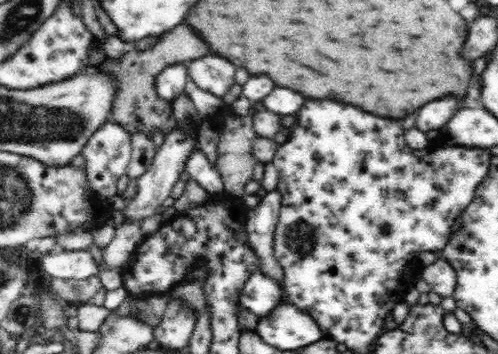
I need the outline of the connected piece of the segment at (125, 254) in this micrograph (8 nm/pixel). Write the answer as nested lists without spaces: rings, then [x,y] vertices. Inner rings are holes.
[[[130,220],[115,228],[115,237],[103,250],[104,262],[112,268],[125,267],[132,251],[144,240],[146,236],[141,229],[142,220]]]

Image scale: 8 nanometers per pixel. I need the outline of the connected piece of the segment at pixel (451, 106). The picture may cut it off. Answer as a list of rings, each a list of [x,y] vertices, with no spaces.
[[[440,98],[440,100],[428,102],[418,110],[416,128],[422,132],[440,130],[458,112],[458,108],[460,108],[458,98]]]

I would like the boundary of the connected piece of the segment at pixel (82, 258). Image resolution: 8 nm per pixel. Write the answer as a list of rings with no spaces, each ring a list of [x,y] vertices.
[[[57,249],[37,257],[43,272],[52,279],[84,280],[98,275],[99,271],[90,251],[70,251]]]

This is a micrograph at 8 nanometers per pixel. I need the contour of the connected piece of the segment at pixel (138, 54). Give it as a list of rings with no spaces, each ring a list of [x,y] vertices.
[[[176,26],[172,30],[160,36],[158,42],[148,50],[127,51],[126,56],[120,62],[110,62],[108,72],[113,80],[118,80],[118,96],[113,98],[112,120],[118,122],[130,134],[144,132],[150,134],[154,128],[162,130],[164,134],[170,133],[177,121],[172,113],[171,103],[167,99],[160,98],[155,89],[157,76],[160,71],[173,64],[187,64],[193,59],[202,58],[208,54],[208,46],[200,42],[198,34],[192,34],[190,26]]]

